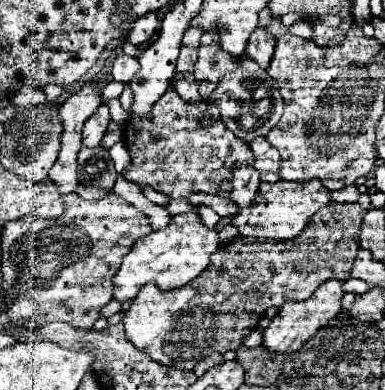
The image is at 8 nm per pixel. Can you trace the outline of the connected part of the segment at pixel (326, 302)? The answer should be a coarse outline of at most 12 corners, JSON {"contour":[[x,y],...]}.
{"contour":[[343,281],[287,301],[263,345],[293,353],[341,313]]}

